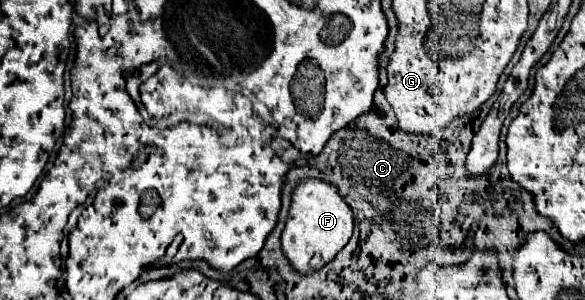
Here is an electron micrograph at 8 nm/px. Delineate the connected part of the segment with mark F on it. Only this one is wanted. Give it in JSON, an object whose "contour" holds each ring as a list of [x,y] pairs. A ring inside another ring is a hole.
{"contour":[[[308,179],[300,187],[296,187],[292,195],[292,207],[282,233],[282,251],[298,275],[316,273],[326,263],[336,259],[340,249],[344,249],[344,245],[352,237],[352,227],[352,211],[344,203],[344,199],[340,199],[336,187]]]}

